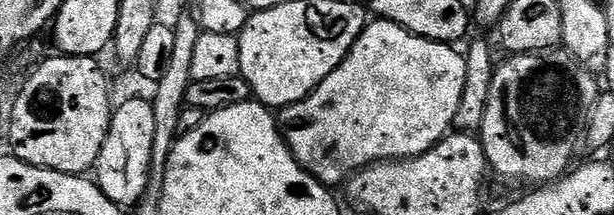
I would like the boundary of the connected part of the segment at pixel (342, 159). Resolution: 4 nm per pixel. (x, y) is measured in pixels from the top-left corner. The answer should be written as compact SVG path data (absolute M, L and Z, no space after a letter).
M373 20L327 80L320 82L303 101L280 107L277 129L299 165L323 185L336 188L374 162L414 158L441 141L454 129L455 112L459 110L459 100L463 100L466 80L465 54L450 43L432 42L399 28L394 22Z

